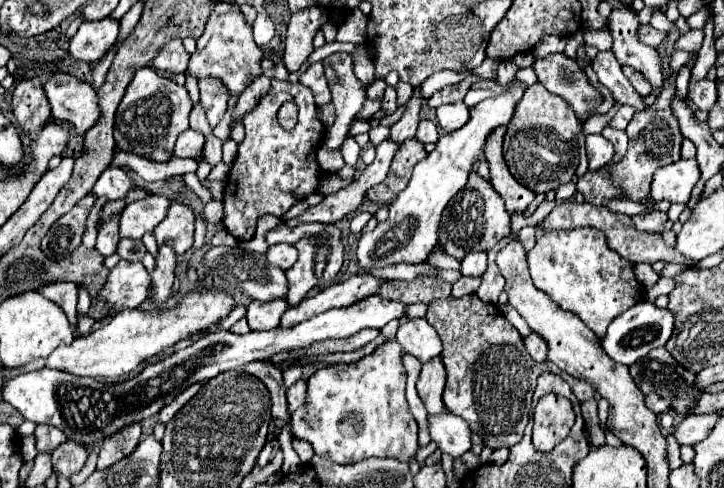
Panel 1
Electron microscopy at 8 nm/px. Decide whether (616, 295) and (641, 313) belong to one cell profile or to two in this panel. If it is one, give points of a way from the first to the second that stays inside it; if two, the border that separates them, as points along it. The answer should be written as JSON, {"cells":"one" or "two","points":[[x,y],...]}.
{"cells":"two","points":[[601,339],[604,339],[610,324],[620,314],[627,312],[633,305],[639,304],[645,299]]}

